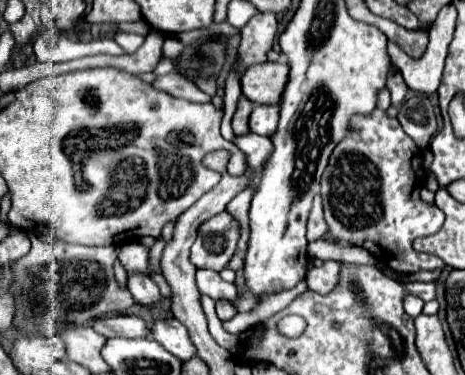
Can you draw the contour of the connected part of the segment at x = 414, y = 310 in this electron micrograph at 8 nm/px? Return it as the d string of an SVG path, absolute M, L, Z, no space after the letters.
M407 295L403 299L403 309L405 309L405 313L409 317L417 317L423 311L423 305L425 305L425 301L419 299L419 297L415 297L415 295Z

